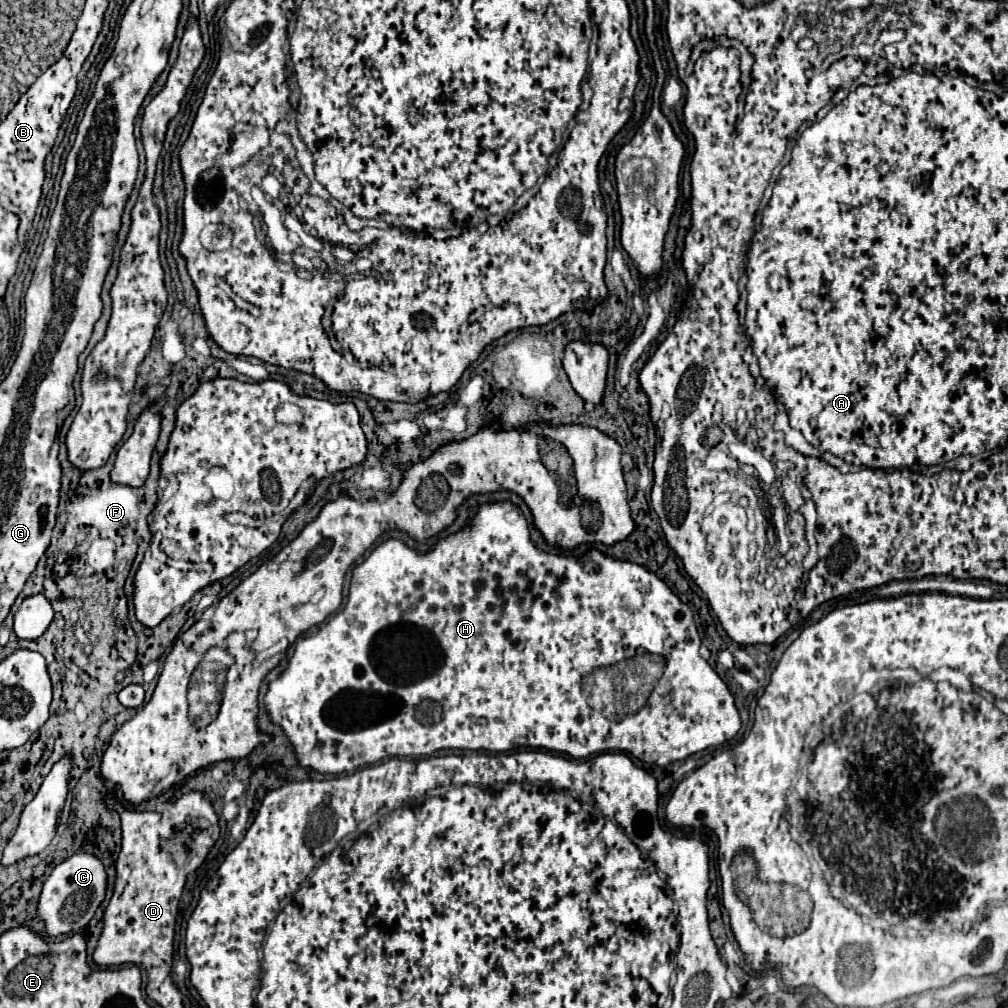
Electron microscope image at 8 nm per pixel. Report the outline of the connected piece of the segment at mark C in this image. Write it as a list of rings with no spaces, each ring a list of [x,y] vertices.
[[[75,853],[63,863],[59,863],[49,875],[49,879],[43,883],[43,891],[41,891],[39,907],[37,907],[39,917],[45,921],[47,935],[63,935],[73,931],[73,919],[75,919],[75,933],[81,931],[91,921],[99,905],[103,903],[105,891],[107,891],[105,865],[95,855]]]

